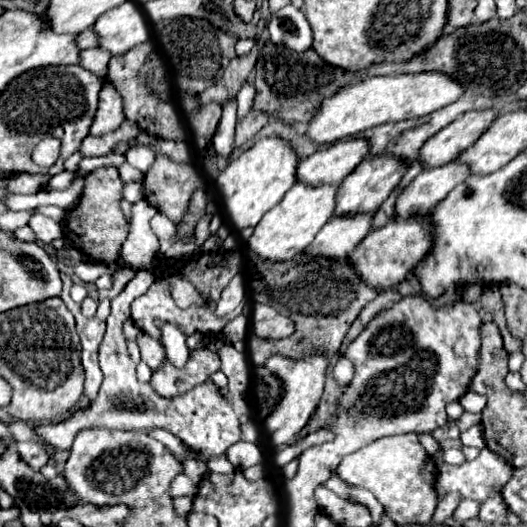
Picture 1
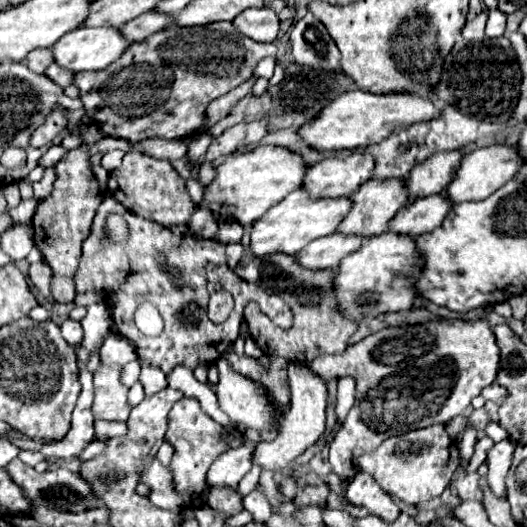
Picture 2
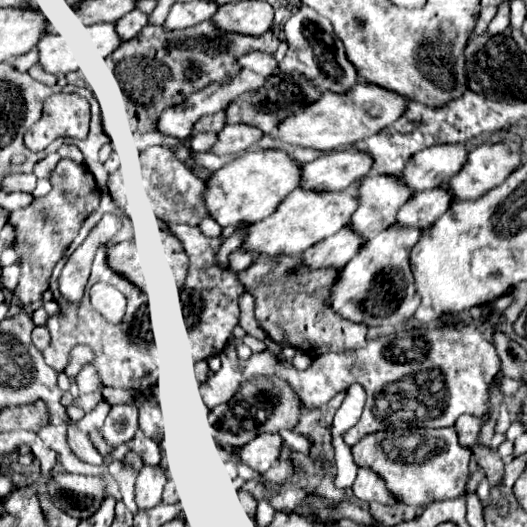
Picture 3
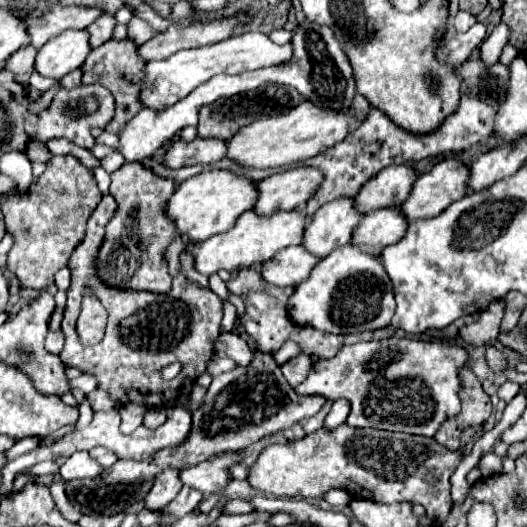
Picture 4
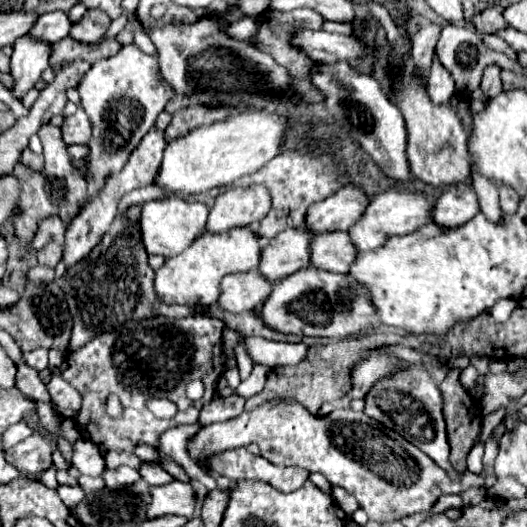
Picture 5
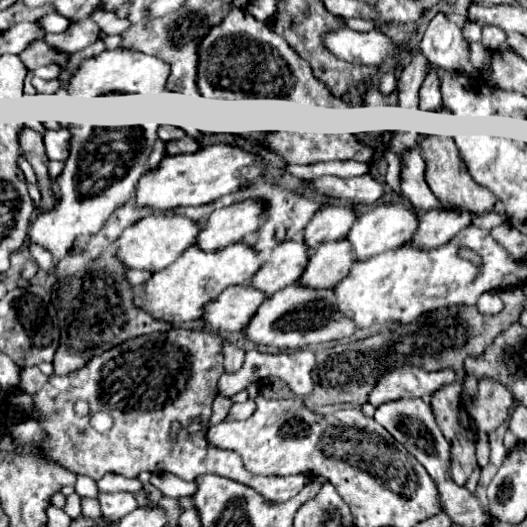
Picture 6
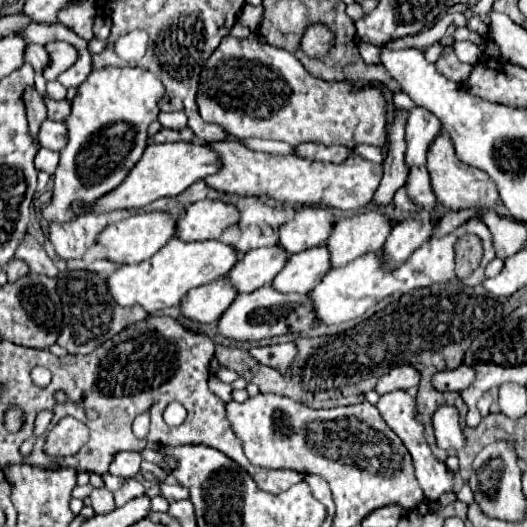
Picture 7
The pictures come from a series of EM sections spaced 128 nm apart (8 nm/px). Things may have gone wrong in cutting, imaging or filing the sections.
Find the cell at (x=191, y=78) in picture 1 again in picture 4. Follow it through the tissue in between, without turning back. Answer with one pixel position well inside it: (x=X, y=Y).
(x=116, y=65)

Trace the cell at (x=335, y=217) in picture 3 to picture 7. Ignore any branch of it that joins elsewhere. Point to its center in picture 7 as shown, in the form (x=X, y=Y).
(x=160, y=283)

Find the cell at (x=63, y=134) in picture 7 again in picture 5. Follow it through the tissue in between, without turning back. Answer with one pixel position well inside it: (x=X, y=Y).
(x=76, y=131)

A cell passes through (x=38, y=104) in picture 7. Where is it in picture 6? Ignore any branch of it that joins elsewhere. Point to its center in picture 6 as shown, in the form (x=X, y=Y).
(x=32, y=143)

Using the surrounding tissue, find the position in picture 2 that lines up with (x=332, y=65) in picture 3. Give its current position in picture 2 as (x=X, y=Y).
(x=330, y=73)

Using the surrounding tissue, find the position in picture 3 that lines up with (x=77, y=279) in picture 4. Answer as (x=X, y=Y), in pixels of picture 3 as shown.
(x=61, y=285)

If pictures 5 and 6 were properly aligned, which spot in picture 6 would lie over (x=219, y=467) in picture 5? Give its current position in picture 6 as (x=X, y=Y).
(x=212, y=479)

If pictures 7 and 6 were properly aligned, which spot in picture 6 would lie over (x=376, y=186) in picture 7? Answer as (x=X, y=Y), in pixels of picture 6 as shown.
(x=381, y=195)

